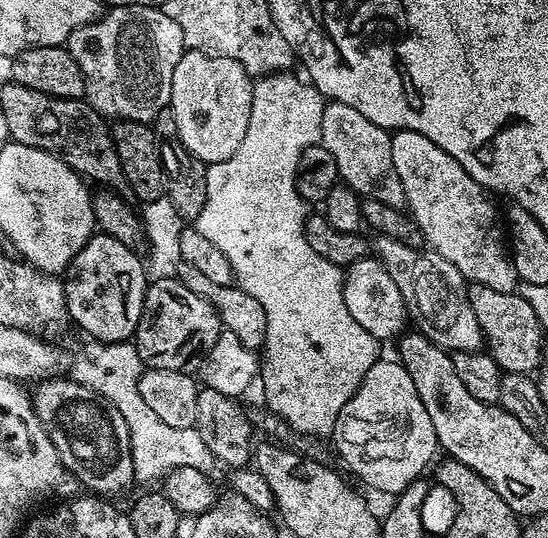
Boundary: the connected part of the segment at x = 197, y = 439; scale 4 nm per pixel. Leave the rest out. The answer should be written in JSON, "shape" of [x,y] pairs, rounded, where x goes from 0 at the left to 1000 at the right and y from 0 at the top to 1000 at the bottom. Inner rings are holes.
{"shape":[[[161,630],[157,641],[139,658],[128,704],[155,716],[168,729],[188,738],[221,770],[237,807],[239,851],[248,894],[288,894],[323,866],[347,866],[380,879],[392,853],[381,829],[359,796],[303,790],[257,738],[254,706],[265,688],[255,673],[245,638],[192,638],[186,632]]]}

